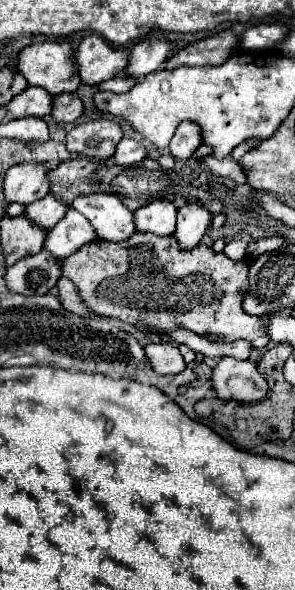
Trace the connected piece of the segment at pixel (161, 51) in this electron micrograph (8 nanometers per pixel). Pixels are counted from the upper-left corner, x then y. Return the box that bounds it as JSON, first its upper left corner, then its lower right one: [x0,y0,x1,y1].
[124,38,170,80]

